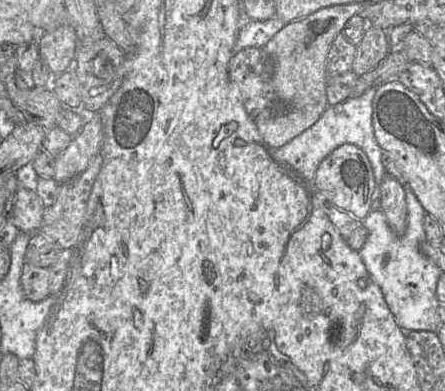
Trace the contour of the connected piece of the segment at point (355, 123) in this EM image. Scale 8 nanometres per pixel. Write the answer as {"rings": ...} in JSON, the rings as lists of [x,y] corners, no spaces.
{"rings":[[[377,87],[367,89],[359,97],[350,97],[346,101],[328,105],[321,117],[308,129],[294,137],[285,145],[279,148],[270,148],[272,156],[279,163],[287,165],[298,173],[305,181],[311,182],[315,178],[316,170],[319,164],[337,147],[350,143],[354,144],[364,151],[371,163],[376,182],[376,188],[373,194],[371,210],[381,210],[379,185],[386,176],[382,162],[383,150],[378,145],[373,129],[373,98]]]}

